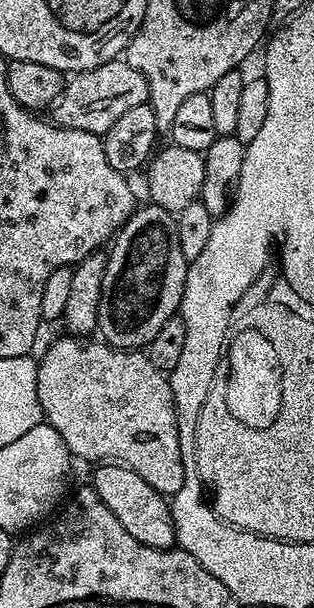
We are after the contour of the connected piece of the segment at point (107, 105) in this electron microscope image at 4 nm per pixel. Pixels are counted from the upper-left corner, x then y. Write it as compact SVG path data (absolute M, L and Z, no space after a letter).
M115 59L100 67L86 69L65 78L62 93L52 106L52 120L59 129L75 129L104 135L132 107L147 104L150 92L148 83L136 67L124 59Z

